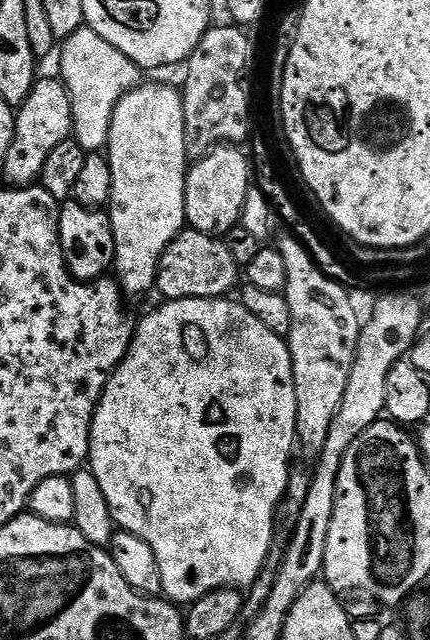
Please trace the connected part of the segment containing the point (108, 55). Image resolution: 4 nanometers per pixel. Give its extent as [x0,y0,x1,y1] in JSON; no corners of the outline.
[59,25,142,152]

